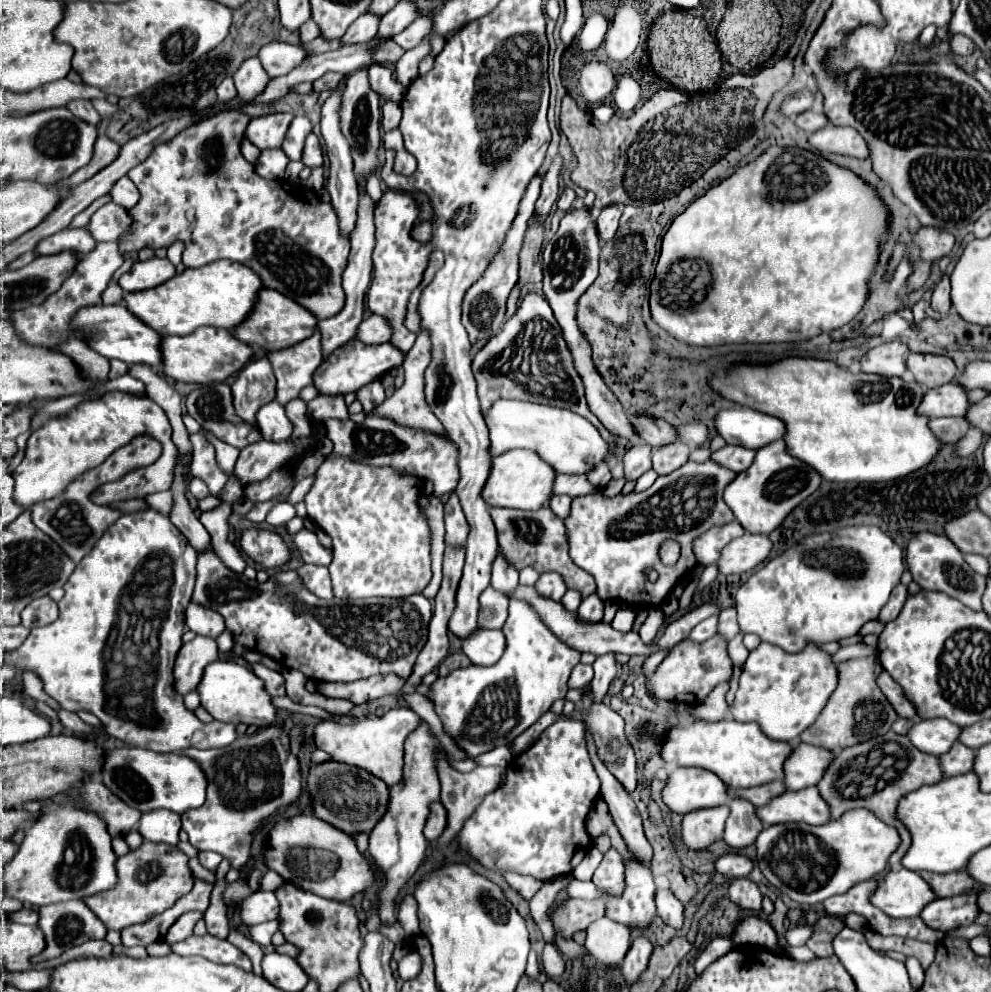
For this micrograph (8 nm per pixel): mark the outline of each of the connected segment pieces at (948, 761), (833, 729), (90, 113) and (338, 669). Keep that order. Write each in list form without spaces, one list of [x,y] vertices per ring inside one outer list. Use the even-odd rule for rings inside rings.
[[[954,743],[950,751],[940,755],[938,759],[940,759],[940,769],[944,777],[970,773],[970,767],[974,765],[974,749],[964,747],[962,743]]]
[[[876,655],[864,657],[864,659],[850,659],[836,665],[838,671],[838,687],[830,695],[826,707],[822,709],[820,717],[800,735],[800,741],[806,741],[810,745],[826,747],[828,751],[836,751],[854,743],[862,743],[866,739],[874,739],[878,735],[884,735],[890,731],[892,723],[898,719],[890,703],[886,703],[886,697],[882,691],[878,691],[876,675],[882,671],[882,665],[878,663]]]
[[[72,99],[66,107],[68,107],[76,117],[84,119],[86,123],[96,125],[96,123],[98,123],[98,119],[100,119],[100,115],[96,113],[96,109],[90,105],[90,101],[88,101],[88,99]]]
[[[198,555],[198,579],[192,595],[194,603],[218,611],[224,617],[226,629],[232,633],[234,643],[248,651],[260,651],[284,667],[302,671],[314,681],[352,683],[368,679],[370,675],[394,673],[408,679],[418,653],[428,641],[428,623],[432,617],[430,601],[418,593],[402,599],[320,599],[310,593],[296,571],[280,571],[266,583],[248,581],[244,575],[232,573],[216,555]],[[388,647],[386,653],[380,653]]]

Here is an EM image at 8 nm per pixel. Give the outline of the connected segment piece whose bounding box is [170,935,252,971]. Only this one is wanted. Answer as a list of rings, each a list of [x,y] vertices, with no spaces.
[[[192,935],[186,941],[170,945],[170,949],[176,955],[200,955],[214,963],[230,963],[244,971],[252,971],[250,959],[238,947],[228,943],[226,939],[216,939],[212,935],[204,935],[204,937]]]

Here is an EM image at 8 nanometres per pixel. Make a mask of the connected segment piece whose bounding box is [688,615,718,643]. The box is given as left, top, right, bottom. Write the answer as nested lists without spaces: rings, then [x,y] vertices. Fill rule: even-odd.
[[[716,615],[704,619],[702,623],[698,623],[698,625],[692,629],[692,633],[688,635],[688,639],[690,639],[690,641],[696,641],[696,643],[702,643],[702,641],[706,641],[706,639],[710,639],[710,637],[716,635],[716,625],[718,625],[718,617],[716,617]]]

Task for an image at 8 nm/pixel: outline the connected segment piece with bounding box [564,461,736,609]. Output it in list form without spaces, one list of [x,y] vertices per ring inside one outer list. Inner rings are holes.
[[[688,461],[674,473],[658,477],[654,485],[642,493],[632,491],[628,495],[618,493],[616,497],[606,497],[602,491],[592,491],[588,495],[574,497],[570,515],[564,519],[570,559],[594,575],[598,595],[604,601],[614,599],[640,609],[660,605],[676,587],[676,581],[696,567],[692,539],[714,525],[730,523],[734,519],[722,499],[722,491],[734,475],[734,471],[720,467],[718,463]],[[668,537],[678,539],[684,547],[684,557],[680,557],[674,567],[666,567],[658,559],[658,545]],[[648,569],[656,569],[660,573],[656,583],[646,579]]]

